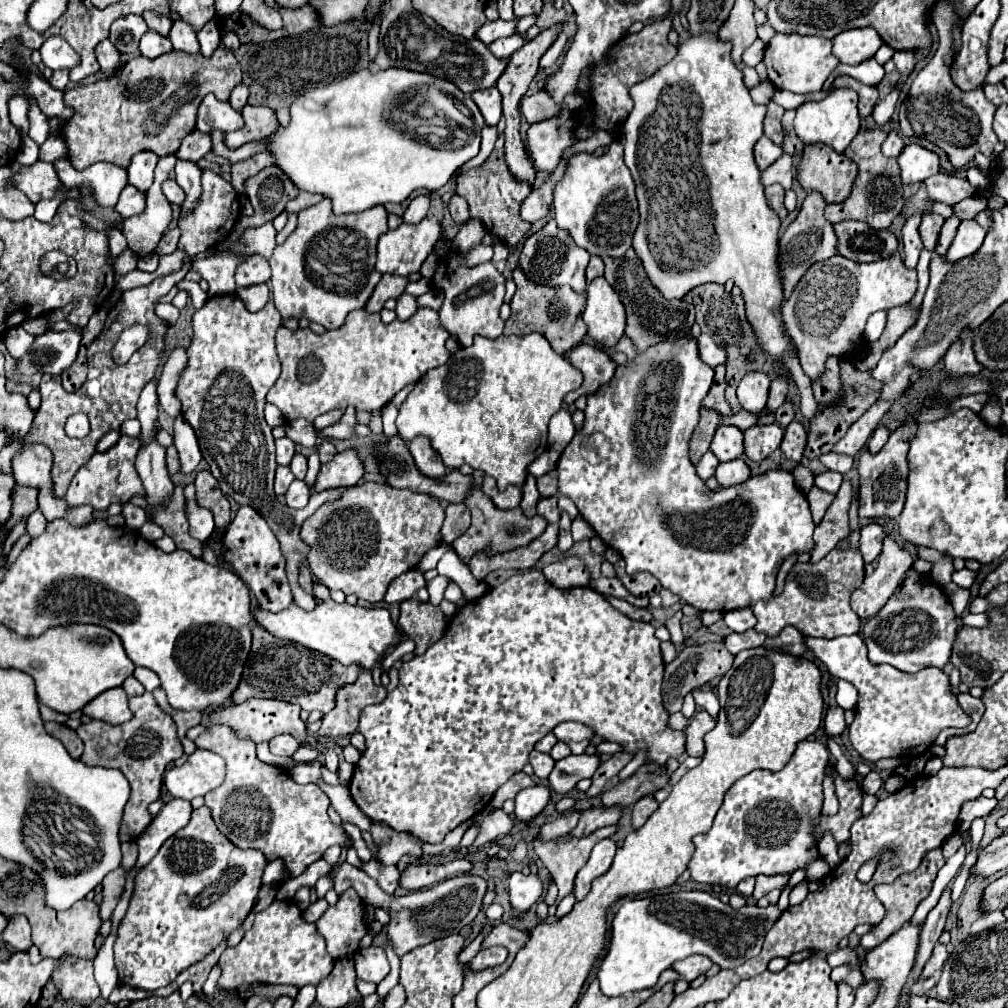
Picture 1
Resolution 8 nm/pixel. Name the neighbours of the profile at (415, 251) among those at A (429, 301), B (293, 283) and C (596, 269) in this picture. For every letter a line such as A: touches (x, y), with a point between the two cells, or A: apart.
A: apart
B: touches (376, 253)
C: apart

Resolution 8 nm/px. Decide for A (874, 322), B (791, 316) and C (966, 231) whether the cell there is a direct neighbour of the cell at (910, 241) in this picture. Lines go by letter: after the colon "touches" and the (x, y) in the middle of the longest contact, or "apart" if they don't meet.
A: apart
B: touches (904, 263)
C: apart

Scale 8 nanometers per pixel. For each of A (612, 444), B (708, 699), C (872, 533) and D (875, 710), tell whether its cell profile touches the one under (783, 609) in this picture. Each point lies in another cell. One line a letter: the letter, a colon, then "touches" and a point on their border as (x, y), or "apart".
A: touches (762, 600)
B: apart
C: touches (861, 556)
D: touches (833, 637)

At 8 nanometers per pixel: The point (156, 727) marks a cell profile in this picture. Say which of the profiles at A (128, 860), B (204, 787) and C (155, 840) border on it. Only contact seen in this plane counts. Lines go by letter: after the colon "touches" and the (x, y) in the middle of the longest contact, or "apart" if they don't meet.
A: touches (129, 840)
B: touches (163, 775)
C: touches (145, 829)

